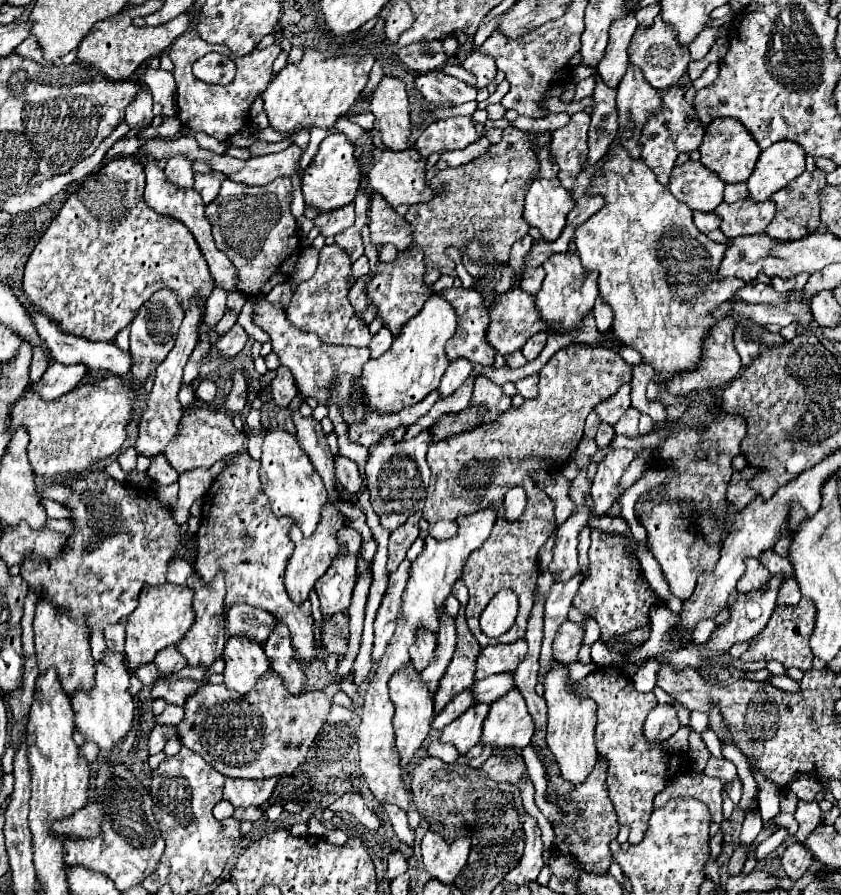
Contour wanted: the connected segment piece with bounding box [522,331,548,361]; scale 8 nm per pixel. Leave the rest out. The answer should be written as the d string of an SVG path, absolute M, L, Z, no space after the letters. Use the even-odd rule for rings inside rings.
M540 331L540 333L532 335L532 337L526 341L526 345L522 347L522 353L524 353L524 357L526 357L528 361L532 361L532 359L536 359L536 357L540 355L540 351L542 351L544 345L546 345L546 337L548 337L548 333L546 333L546 331Z

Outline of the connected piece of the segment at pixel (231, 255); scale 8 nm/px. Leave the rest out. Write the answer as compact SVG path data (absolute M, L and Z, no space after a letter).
M226 179L222 183L218 199L206 205L206 217L212 225L214 243L238 269L238 283L244 293L270 293L280 283L290 283L292 287L296 287L294 269L302 249L296 235L296 219L290 213L290 203L290 179L276 179L262 187Z

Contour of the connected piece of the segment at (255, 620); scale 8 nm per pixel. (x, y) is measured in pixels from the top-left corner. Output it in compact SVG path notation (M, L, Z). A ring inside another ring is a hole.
M250 605L230 607L226 613L226 629L230 635L248 635L258 643L266 643L276 623L278 621L274 621L270 613Z

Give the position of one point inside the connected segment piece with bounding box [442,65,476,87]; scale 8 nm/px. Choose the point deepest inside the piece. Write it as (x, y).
(459, 72)

